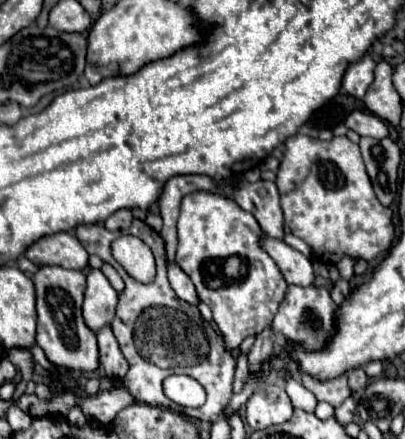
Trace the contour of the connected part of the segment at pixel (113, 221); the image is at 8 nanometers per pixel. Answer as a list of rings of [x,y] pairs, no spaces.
[[[117,210],[115,214],[111,214],[103,224],[105,224],[105,228],[107,230],[113,230],[113,232],[127,232],[129,230],[129,226],[131,226],[131,220],[133,220],[133,216],[131,216],[131,210]]]

